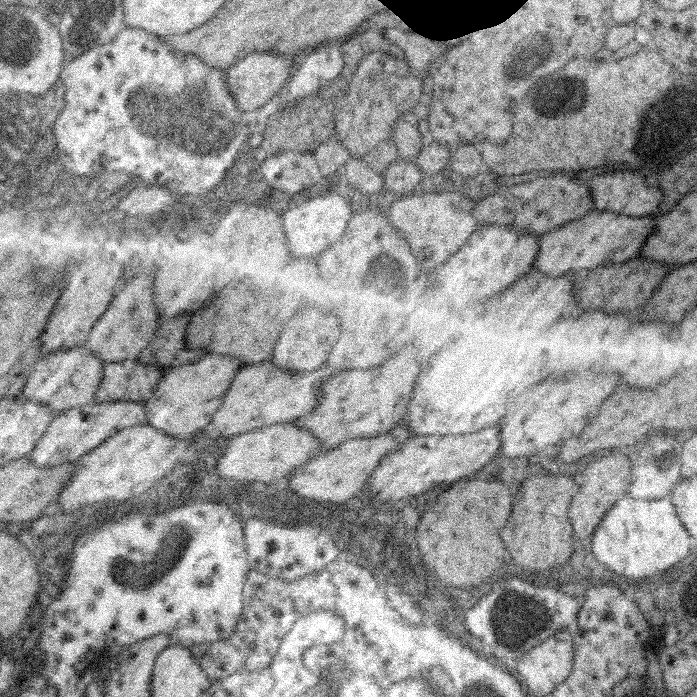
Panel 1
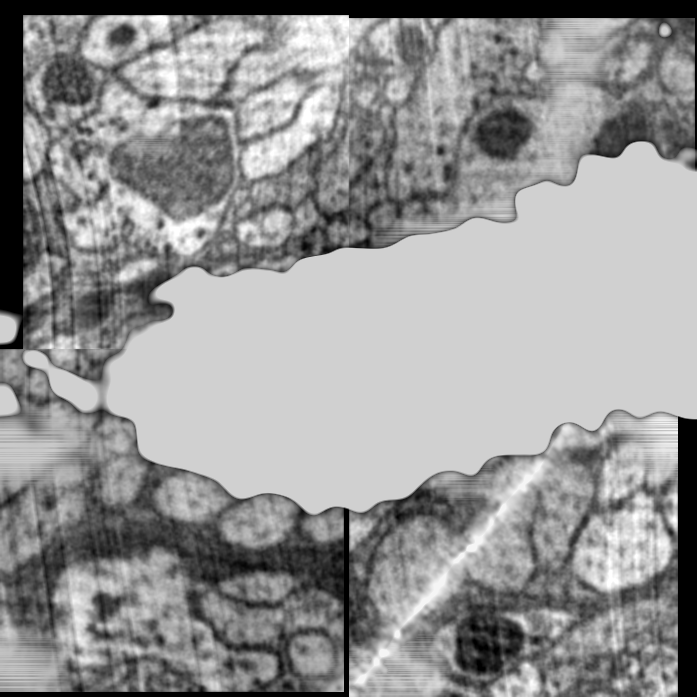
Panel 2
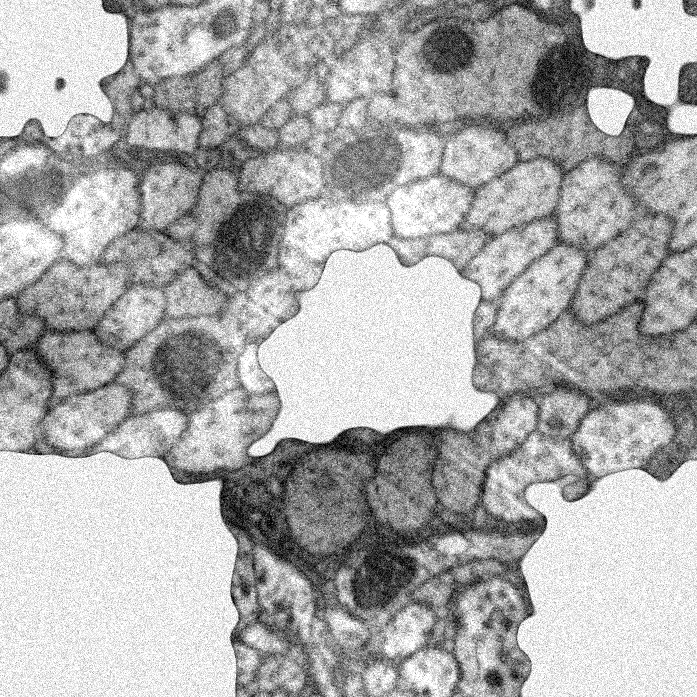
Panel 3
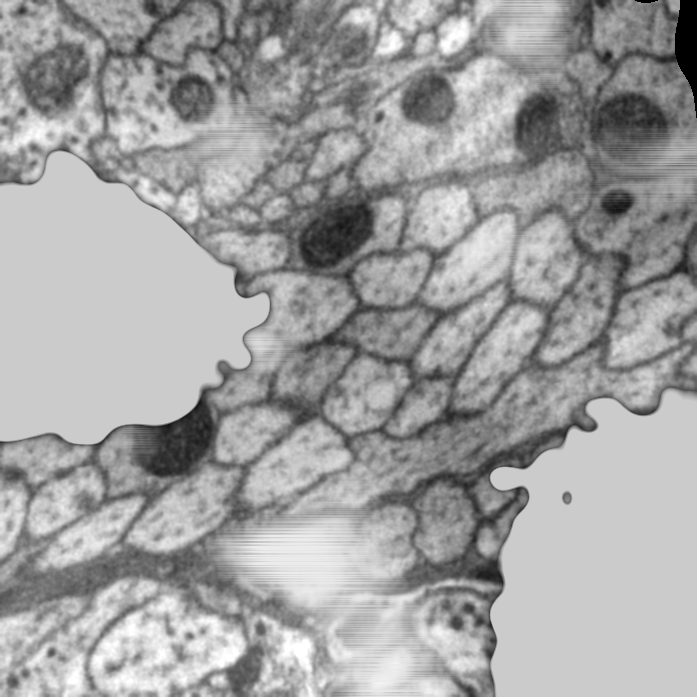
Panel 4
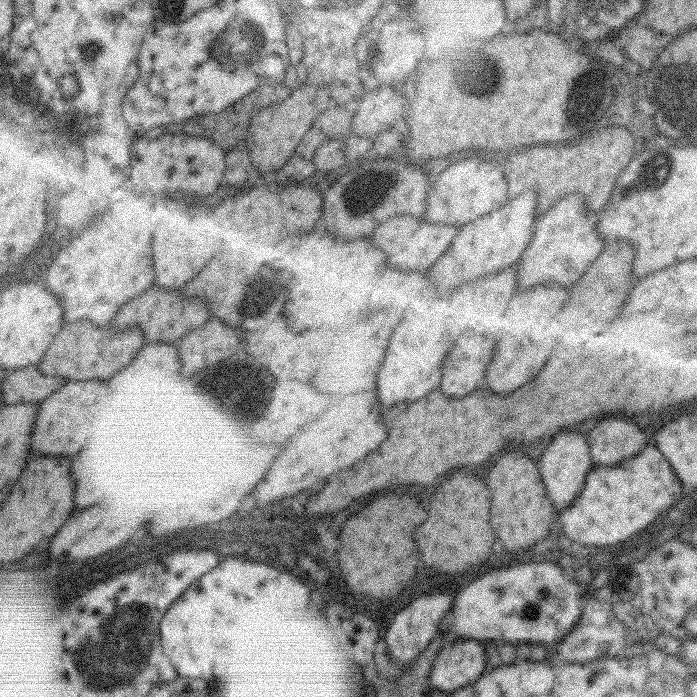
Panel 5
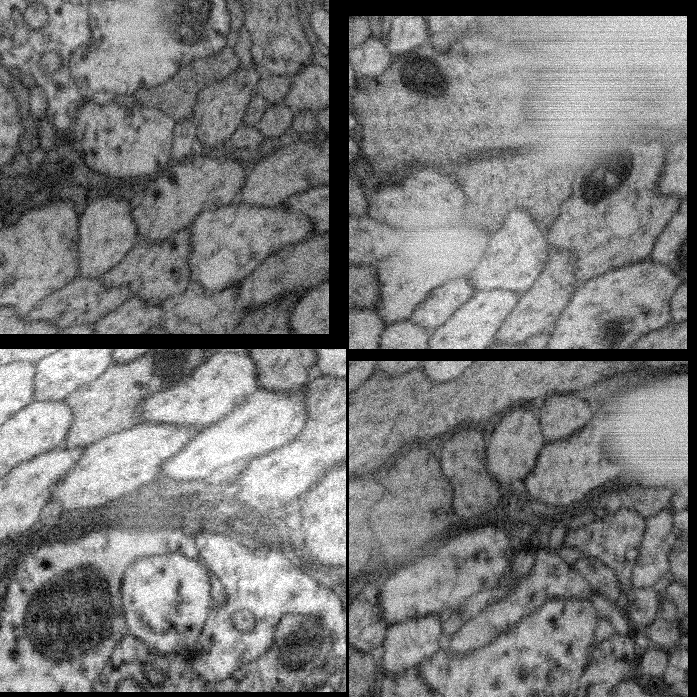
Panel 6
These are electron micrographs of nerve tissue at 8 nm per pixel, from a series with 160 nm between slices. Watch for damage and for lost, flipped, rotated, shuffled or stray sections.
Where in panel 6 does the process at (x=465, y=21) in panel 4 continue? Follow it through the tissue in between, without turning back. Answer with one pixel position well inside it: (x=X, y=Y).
(x=411, y=29)

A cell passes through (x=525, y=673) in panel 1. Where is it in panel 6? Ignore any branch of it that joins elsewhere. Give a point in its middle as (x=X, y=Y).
(x=407, y=643)

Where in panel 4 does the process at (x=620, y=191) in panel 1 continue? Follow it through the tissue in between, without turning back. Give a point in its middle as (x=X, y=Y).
(x=443, y=214)

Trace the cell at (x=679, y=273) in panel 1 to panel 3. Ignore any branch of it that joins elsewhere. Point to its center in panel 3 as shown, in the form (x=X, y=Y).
(x=502, y=260)

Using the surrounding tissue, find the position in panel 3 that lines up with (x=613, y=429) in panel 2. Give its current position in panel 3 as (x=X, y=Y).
(x=514, y=368)

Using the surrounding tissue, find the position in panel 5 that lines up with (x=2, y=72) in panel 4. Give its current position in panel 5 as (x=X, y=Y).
(x=46, y=41)

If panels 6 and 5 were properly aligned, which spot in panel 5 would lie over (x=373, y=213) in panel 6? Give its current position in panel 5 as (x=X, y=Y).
(x=410, y=228)

